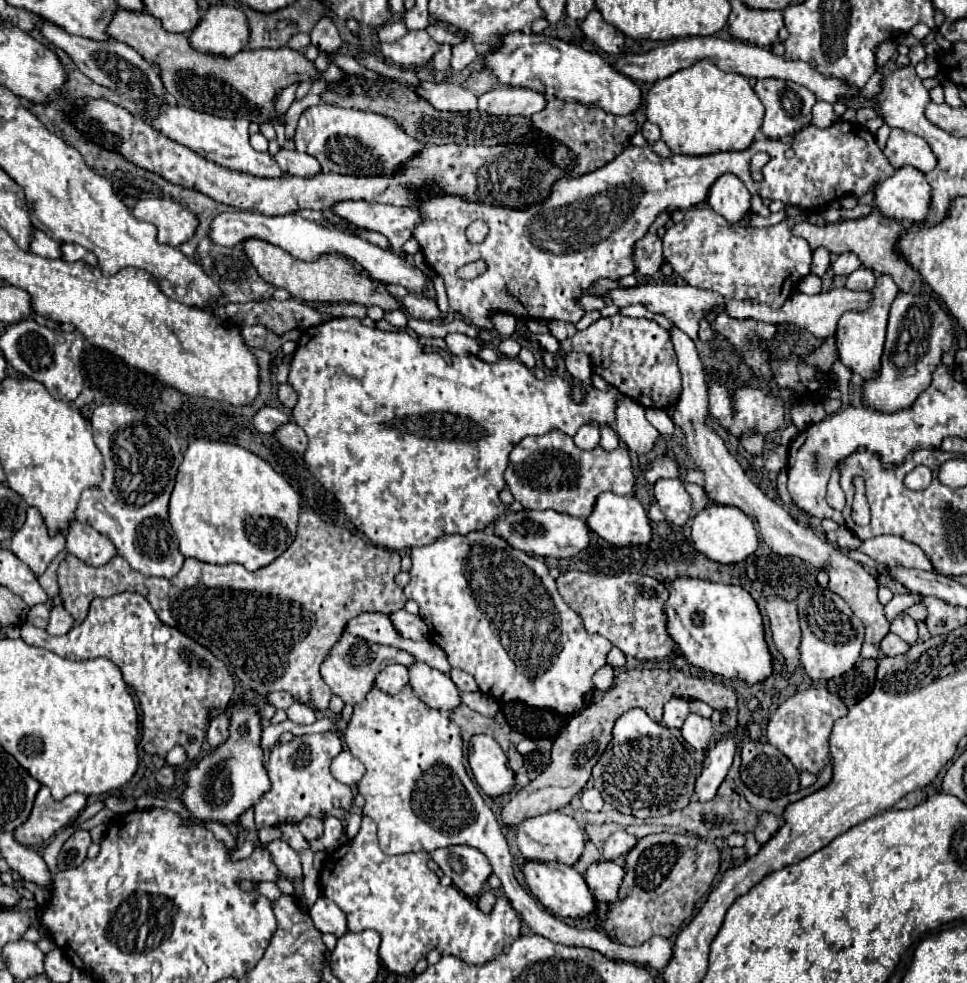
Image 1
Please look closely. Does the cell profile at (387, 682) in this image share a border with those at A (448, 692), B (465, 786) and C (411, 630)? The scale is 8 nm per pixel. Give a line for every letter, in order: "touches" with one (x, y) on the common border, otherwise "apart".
A: touches (408, 675)
B: touches (387, 692)
C: apart

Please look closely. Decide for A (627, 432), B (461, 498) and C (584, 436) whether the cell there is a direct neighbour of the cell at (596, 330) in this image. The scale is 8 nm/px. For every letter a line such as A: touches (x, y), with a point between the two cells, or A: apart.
A: touches (635, 400)
B: touches (617, 388)
C: apart

